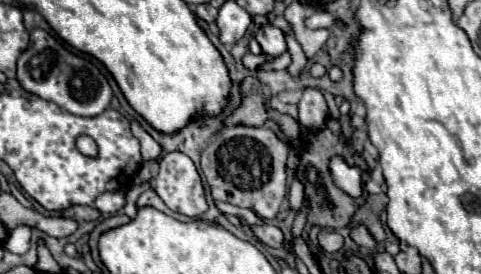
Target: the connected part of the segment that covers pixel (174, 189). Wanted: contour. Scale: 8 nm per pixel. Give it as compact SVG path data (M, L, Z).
M170 152L160 160L160 172L154 180L154 190L168 208L190 218L208 210L200 174L194 162L182 152Z

